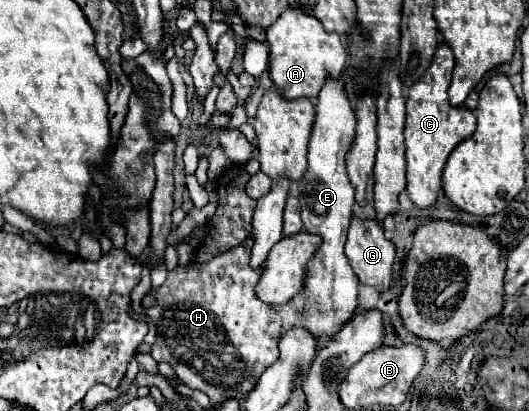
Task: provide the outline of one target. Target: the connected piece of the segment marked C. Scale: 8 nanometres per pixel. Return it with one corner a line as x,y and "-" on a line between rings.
439,44
433,64
423,74
417,86
411,86
407,100
407,120
405,120
405,158
407,158
407,192
417,208
429,208
437,202
441,190
441,172
451,150
467,140
475,132
475,114
463,106
453,108
449,104
449,84
455,60
449,46

